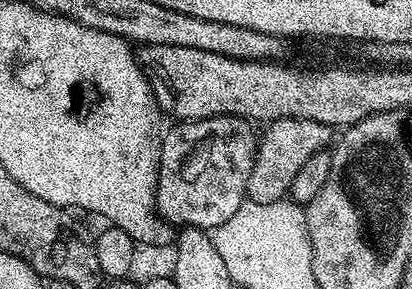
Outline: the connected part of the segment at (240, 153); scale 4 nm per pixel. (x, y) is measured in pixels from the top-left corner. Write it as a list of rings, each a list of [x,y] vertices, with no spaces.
[[[236,115],[179,121],[161,139],[161,178],[155,190],[160,215],[180,228],[210,229],[228,221],[247,199],[249,173],[257,148],[257,131]]]

